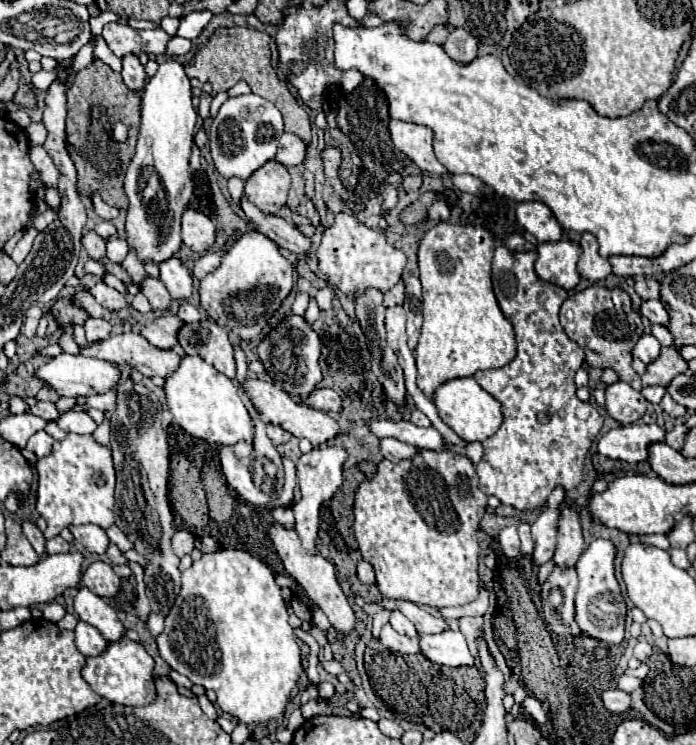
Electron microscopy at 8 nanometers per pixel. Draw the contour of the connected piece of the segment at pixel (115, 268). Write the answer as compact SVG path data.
M104 257L102 264L106 266L106 270L108 270L110 274L114 274L116 278L120 278L126 286L130 286L130 284L132 284L132 278L128 276L128 272L124 270L124 266L122 266L122 264L114 264L114 262L110 262L107 257Z

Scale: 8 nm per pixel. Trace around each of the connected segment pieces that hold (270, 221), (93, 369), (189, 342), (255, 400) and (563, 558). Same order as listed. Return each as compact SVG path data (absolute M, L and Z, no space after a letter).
M246 198L240 200L240 206L242 206L246 218L252 224L256 224L256 230L266 234L272 242L276 242L278 246L282 246L282 248L286 248L286 250L290 250L294 254L308 254L310 240L294 224L286 222L280 216L264 214L254 204L250 204Z
M58 354L44 366L36 368L34 376L42 380L48 388L52 388L58 396L90 396L90 394L104 394L112 390L122 380L122 370L106 360L86 358L86 356L72 356L72 354Z
M214 320L184 324L178 332L178 342L186 354L198 354L224 376L236 378L236 360L228 330L220 328Z
M246 378L246 382L240 388L244 390L246 398L250 400L252 416L260 418L264 424L282 426L286 432L290 432L296 438L308 438L314 446L320 446L320 444L328 442L330 438L334 438L340 432L338 422L332 416L328 416L326 412L320 412L316 408L296 404L282 388L278 388L270 382L264 382L264 380L258 380L258 378Z
M564 506L558 518L558 548L554 554L554 564L574 566L574 562L584 552L584 538L580 526L580 514L572 506Z

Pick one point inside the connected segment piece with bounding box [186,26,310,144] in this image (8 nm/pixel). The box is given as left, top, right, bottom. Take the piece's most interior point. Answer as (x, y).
(232, 54)

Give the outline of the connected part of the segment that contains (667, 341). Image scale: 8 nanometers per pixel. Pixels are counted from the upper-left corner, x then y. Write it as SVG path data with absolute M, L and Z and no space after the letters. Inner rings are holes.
M652 324L650 326L650 332L652 332L652 336L662 344L662 346L670 346L674 340L672 340L672 334L664 328L664 326L660 326L660 324Z

